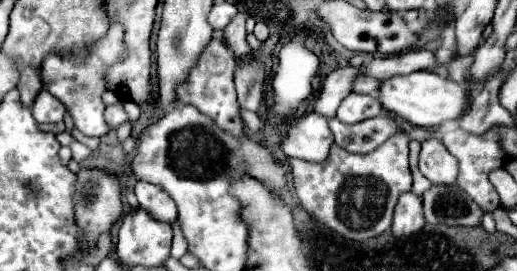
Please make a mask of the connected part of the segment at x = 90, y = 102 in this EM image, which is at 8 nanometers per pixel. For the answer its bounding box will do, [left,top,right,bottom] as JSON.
[41,24,125,136]

